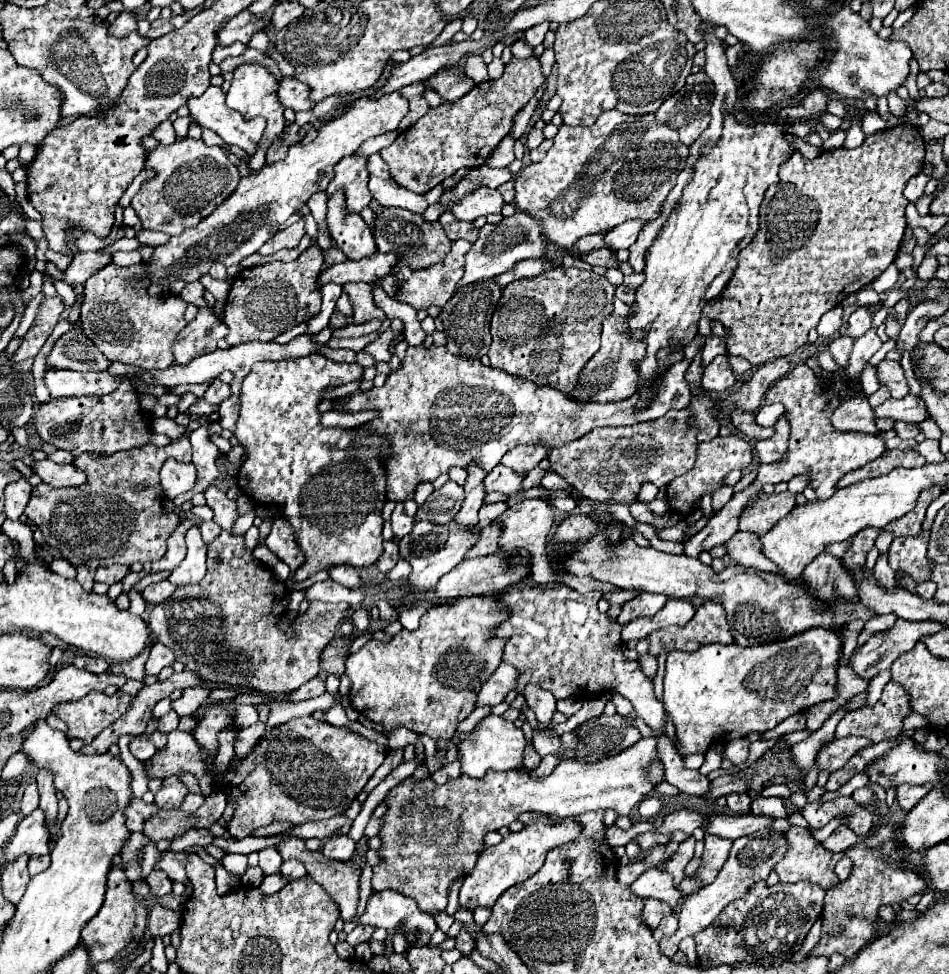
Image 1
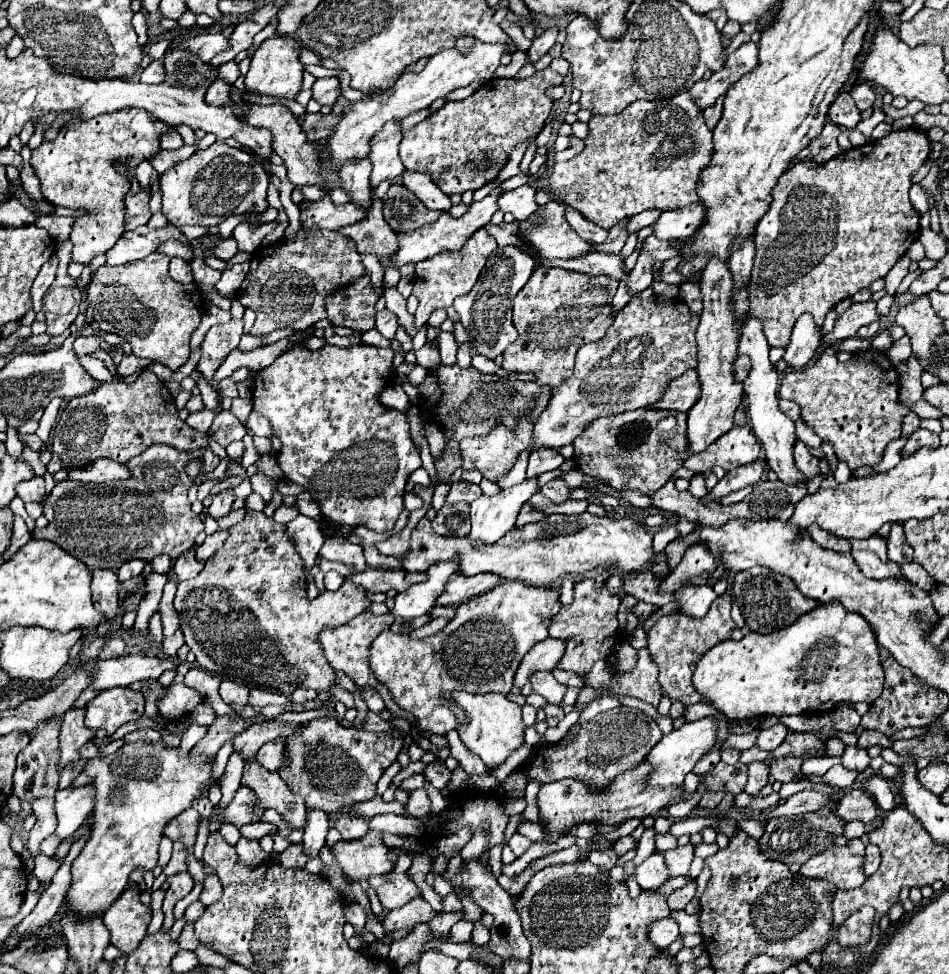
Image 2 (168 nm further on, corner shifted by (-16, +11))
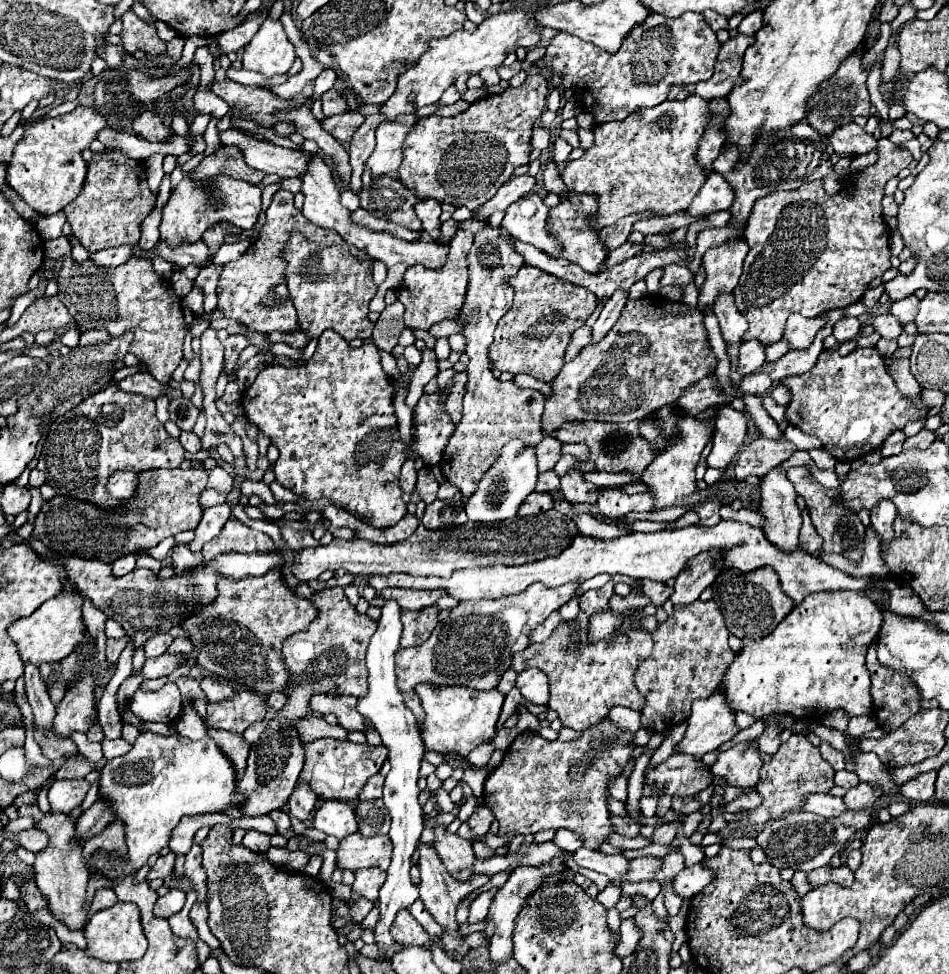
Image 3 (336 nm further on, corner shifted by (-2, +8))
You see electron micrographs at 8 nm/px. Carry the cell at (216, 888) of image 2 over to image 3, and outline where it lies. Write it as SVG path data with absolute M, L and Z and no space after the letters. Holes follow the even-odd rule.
M196 901L192 911L190 911L190 919L196 927L199 938L203 940L211 949L221 949L220 942L214 935L212 935L210 929L208 929L208 907L206 907L206 901Z

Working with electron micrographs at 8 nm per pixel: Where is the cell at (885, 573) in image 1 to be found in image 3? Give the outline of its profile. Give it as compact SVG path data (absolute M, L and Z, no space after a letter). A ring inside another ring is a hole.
M882 501L874 511L872 511L872 529L876 531L880 539L880 549L884 551L886 543L894 537L892 523L896 519L896 507L890 501Z

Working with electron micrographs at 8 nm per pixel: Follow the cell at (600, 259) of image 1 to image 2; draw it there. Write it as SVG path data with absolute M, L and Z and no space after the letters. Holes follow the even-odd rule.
M566 206L566 220L568 220L568 224L570 224L582 238L586 238L588 242L602 244L602 242L606 240L606 236L608 236L608 230L600 228L598 224L590 222L588 218L584 218L574 206L570 206L570 208Z

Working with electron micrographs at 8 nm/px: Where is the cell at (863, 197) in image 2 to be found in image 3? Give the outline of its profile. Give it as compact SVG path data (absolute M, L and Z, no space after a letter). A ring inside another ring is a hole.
M886 137L878 139L876 153L876 163L852 173L836 195L828 195L824 191L824 181L820 179L792 191L774 191L754 203L744 229L744 239L750 251L744 259L738 287L732 291L736 307L748 319L744 341L756 339L768 347L782 339L788 315L800 313L806 317L818 317L830 309L844 309L862 297L872 279L890 269L890 227L884 223L882 215L884 185L912 163L912 155L908 149L894 145Z

